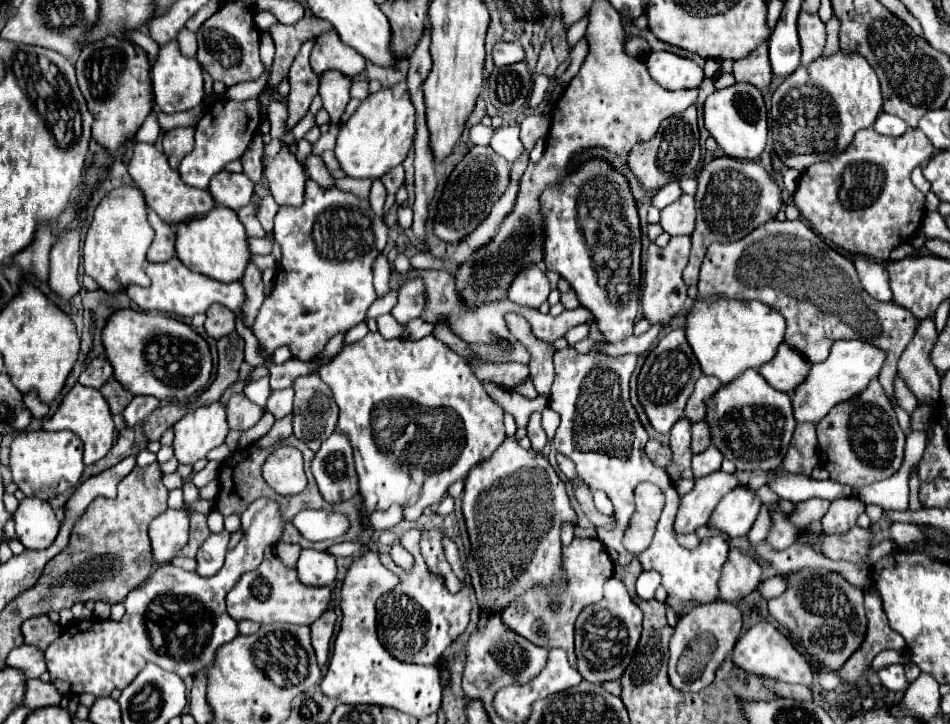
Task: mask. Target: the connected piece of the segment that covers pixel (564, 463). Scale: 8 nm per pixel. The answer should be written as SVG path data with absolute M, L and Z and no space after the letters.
M557 454L557 462L559 462L559 470L561 470L561 472L571 480L571 482L579 478L579 474L577 474L575 466L573 466L569 460L565 460L565 456L559 456L559 454Z

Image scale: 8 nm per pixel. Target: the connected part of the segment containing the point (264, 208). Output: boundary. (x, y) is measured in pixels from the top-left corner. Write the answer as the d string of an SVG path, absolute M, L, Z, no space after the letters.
M255 188L255 196L259 196L261 198L261 210L259 210L259 222L261 222L261 226L265 228L265 232L271 232L273 230L273 218L275 218L275 214L277 214L277 210L279 210L279 206L275 204L275 200L273 200L273 196L269 194L269 190L265 190L265 188Z

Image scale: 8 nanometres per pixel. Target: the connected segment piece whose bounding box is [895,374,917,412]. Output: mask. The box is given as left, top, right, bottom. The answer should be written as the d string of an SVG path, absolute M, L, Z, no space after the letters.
M899 374L895 376L895 396L897 396L899 406L901 406L901 408L905 408L907 412L917 404L915 396L913 396L913 394L911 394L911 390L907 388L907 384L899 378Z

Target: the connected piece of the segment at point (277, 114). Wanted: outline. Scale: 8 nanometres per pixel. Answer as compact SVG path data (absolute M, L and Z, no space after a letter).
M277 101L270 104L267 118L271 123L271 137L281 139L289 145L295 142L295 137L292 131L285 131L285 120L287 120L287 116L288 112L285 104Z

